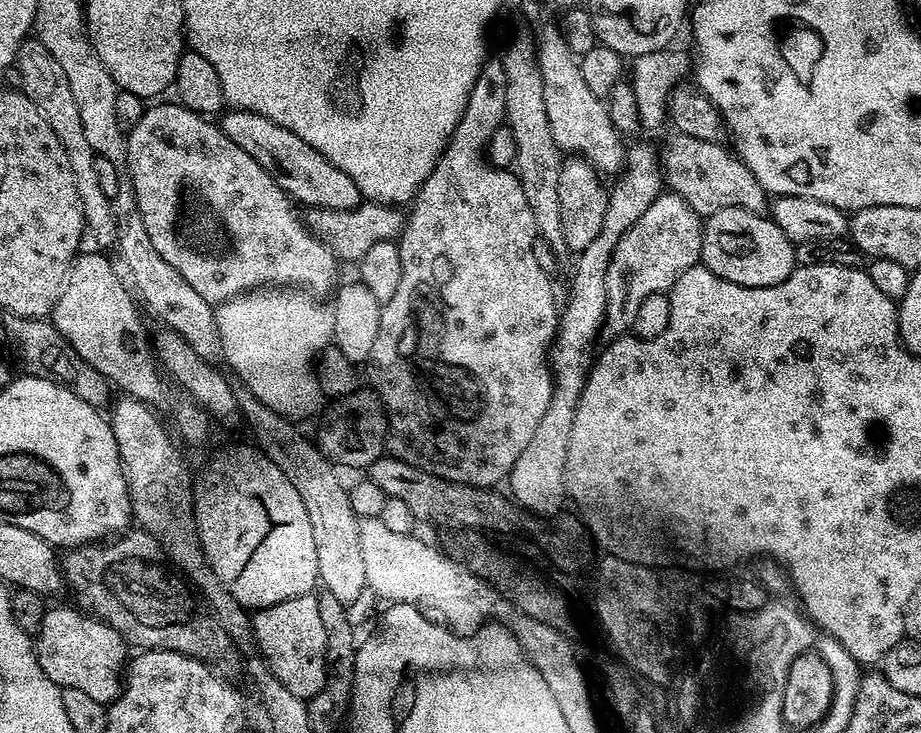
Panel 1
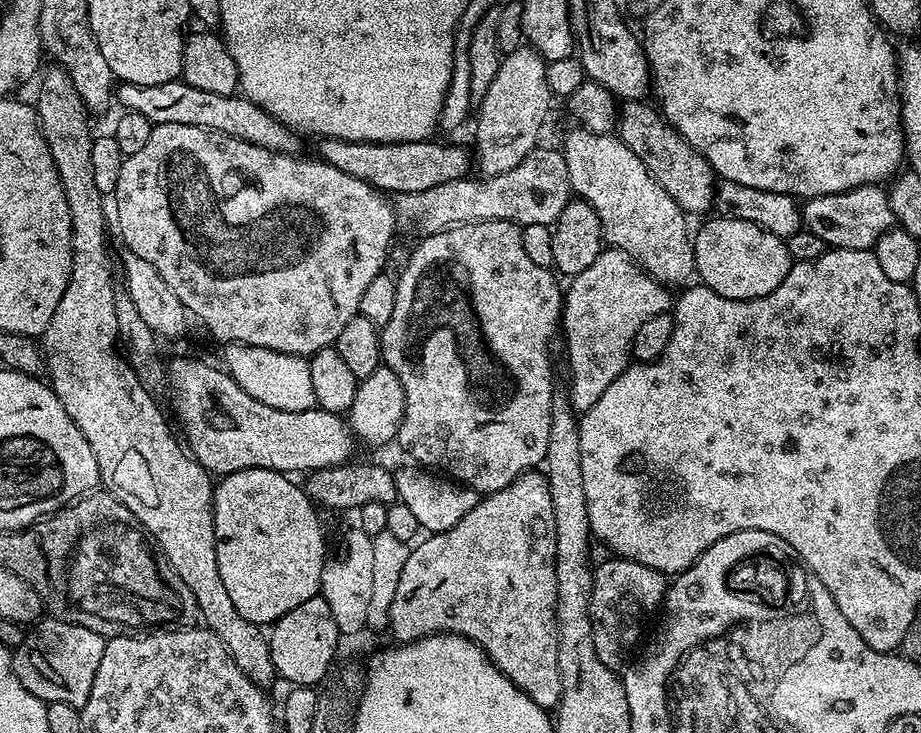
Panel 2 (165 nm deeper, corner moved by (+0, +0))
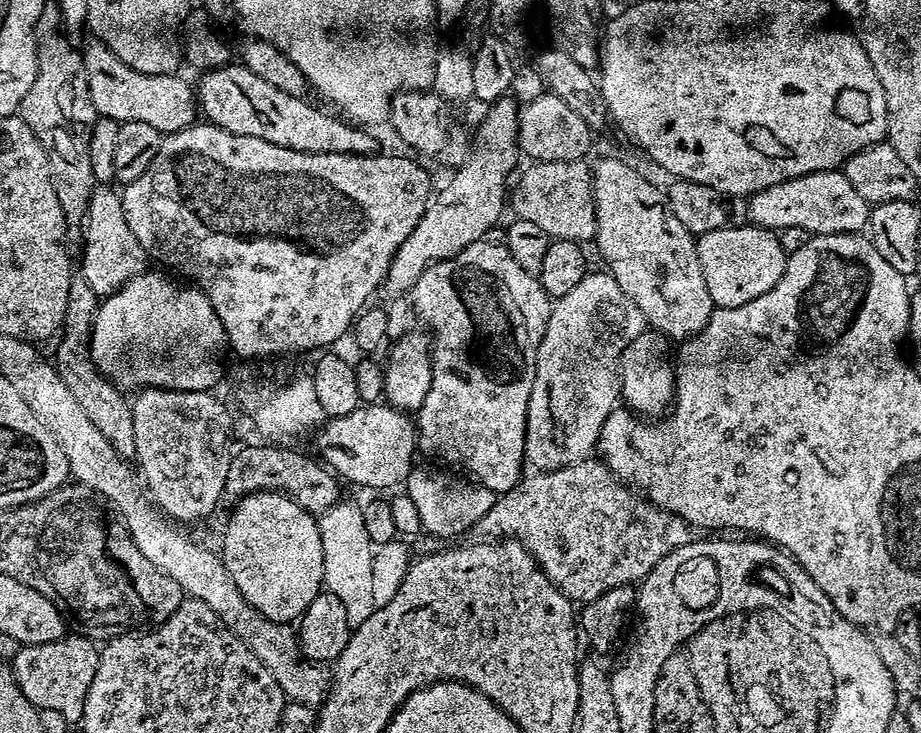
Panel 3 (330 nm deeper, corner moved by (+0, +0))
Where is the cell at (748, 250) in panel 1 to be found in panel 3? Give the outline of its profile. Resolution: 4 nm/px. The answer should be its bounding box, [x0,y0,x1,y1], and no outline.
[696,222,786,308]

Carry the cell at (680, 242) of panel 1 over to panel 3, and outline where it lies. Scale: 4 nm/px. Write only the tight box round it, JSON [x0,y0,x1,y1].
[526,271,646,470]

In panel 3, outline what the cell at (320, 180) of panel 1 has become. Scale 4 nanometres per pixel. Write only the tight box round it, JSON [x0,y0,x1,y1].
[83,44,198,134]

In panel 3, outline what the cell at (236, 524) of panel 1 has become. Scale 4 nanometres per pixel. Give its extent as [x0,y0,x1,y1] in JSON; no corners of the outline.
[222,492,324,625]

